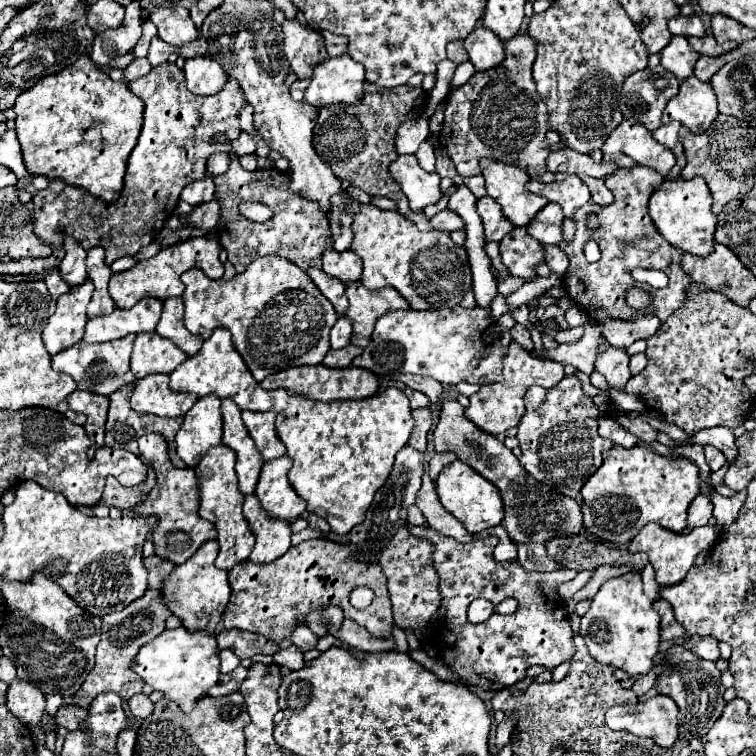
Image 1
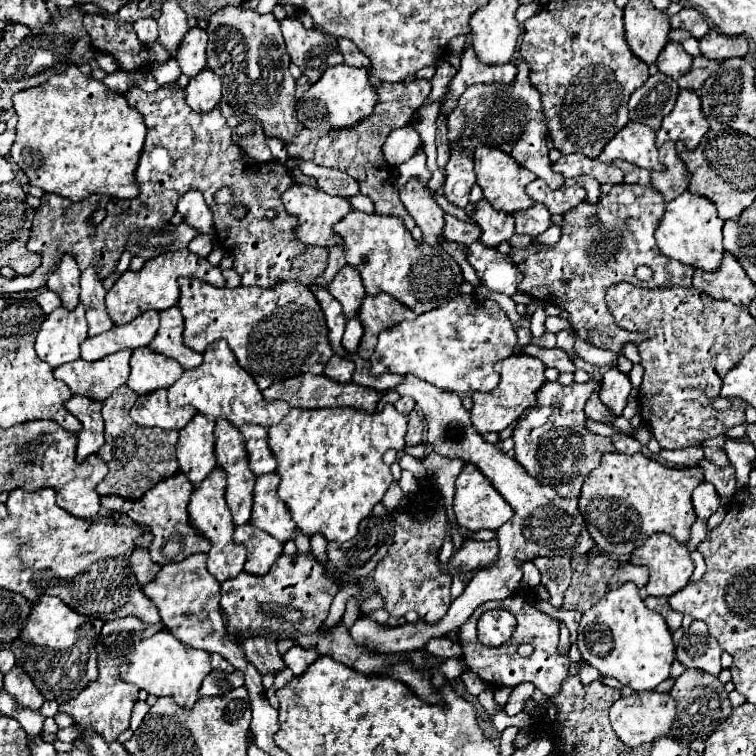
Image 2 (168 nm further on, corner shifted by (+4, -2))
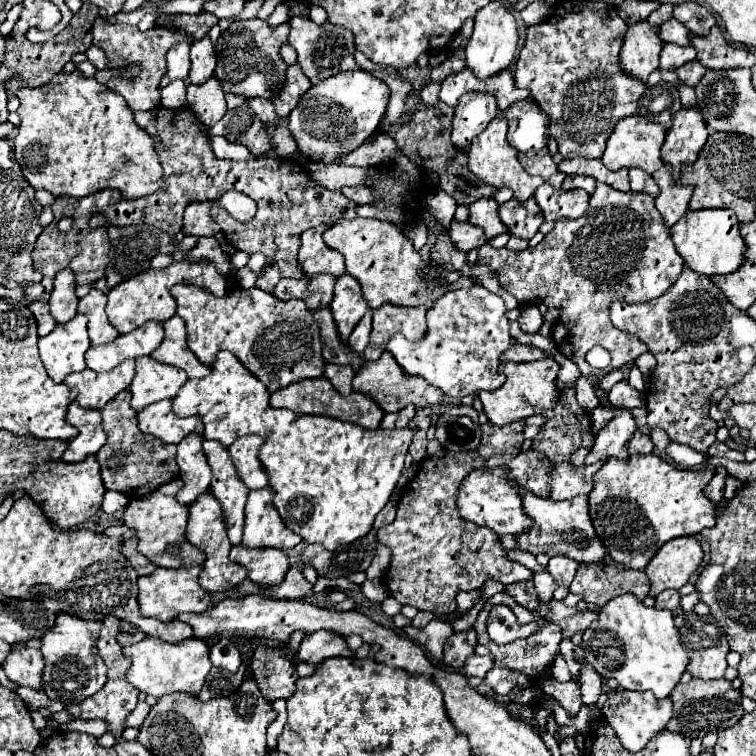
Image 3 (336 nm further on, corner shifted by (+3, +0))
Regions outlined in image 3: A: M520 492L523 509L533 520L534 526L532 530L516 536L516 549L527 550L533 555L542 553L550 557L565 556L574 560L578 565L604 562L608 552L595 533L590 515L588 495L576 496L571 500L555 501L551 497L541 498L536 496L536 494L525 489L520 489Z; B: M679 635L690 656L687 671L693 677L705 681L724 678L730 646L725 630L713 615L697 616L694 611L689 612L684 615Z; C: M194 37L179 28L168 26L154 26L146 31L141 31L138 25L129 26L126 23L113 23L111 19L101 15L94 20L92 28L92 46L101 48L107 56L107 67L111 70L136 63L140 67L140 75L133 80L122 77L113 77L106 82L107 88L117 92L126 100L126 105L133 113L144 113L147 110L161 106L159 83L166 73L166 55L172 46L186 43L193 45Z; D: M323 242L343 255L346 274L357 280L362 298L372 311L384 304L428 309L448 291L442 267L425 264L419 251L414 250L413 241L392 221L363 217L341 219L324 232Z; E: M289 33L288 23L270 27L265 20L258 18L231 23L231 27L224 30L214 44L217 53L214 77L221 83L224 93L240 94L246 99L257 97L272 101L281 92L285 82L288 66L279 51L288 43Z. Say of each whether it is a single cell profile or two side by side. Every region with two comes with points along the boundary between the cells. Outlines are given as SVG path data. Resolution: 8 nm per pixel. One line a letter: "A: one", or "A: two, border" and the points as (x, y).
A: one
B: one
C: one
D: one
E: one

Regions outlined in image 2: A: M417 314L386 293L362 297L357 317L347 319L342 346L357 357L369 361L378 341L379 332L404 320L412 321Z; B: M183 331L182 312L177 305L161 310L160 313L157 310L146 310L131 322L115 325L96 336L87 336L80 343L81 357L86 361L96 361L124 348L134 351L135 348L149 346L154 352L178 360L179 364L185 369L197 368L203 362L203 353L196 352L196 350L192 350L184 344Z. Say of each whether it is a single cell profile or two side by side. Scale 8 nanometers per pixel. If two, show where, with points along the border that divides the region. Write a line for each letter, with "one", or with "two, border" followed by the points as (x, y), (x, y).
A: two, border (357, 317), (361, 324), (362, 334), (355, 352)
B: two, border (159, 313), (159, 324), (149, 345)

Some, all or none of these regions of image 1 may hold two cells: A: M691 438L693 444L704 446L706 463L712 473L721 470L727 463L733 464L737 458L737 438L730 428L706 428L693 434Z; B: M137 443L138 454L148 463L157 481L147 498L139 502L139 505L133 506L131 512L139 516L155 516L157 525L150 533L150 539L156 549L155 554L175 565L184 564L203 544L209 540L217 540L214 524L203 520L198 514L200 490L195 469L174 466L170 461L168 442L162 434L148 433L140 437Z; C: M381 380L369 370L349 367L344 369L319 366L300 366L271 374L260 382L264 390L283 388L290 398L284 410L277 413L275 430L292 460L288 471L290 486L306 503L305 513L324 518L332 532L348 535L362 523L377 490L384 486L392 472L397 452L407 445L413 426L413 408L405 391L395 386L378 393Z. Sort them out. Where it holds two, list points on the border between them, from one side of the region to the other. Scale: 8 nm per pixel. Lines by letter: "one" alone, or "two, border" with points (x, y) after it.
A: two, border (704, 446), (707, 444), (715, 446), (723, 454), (727, 462)
B: one
C: two, border (379, 393), (360, 399), (336, 399), (332, 401), (320, 401), (298, 394), (290, 395)

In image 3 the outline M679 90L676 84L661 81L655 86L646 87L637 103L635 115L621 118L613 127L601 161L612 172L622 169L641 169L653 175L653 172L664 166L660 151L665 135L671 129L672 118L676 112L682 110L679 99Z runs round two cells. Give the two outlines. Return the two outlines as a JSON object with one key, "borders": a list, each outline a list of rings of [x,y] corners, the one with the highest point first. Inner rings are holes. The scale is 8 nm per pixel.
{"borders":[[[[661,81],[655,86],[646,87],[637,103],[637,115],[649,122],[658,122],[667,130],[671,129],[672,118],[682,110],[676,84]]],[[[641,115],[626,116],[621,118],[613,127],[601,161],[612,172],[622,169],[641,169],[653,175],[653,172],[664,166],[661,161],[660,151],[663,146],[667,129],[658,122],[649,122]]]]}

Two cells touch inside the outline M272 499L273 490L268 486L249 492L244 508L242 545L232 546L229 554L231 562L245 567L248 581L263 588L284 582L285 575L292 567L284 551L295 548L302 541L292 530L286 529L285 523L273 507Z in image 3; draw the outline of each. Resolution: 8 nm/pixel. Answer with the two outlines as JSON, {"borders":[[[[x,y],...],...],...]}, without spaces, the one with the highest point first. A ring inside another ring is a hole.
{"borders":[[[[268,486],[250,491],[244,508],[242,546],[246,549],[288,550],[302,539],[286,529],[279,513],[273,507],[273,490]]],[[[242,545],[232,546],[229,559],[245,567],[248,581],[263,588],[284,582],[292,567],[286,553],[278,549],[256,550]]]]}

